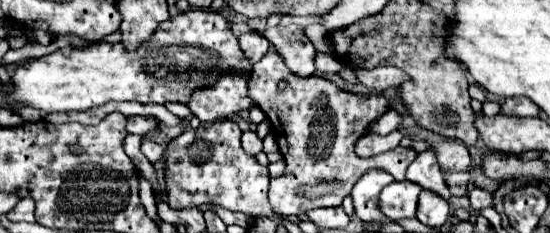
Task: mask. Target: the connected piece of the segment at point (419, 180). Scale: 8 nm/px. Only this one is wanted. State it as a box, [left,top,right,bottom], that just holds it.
[407,151,451,199]

